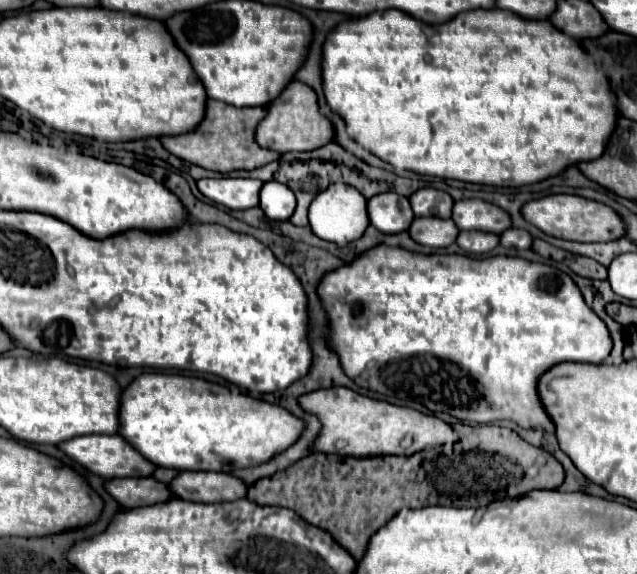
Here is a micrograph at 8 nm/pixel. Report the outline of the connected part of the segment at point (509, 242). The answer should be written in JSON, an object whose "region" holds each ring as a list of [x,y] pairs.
{"region":[[[509,228],[505,230],[505,234],[501,234],[501,246],[503,248],[517,248],[517,250],[527,250],[531,248],[531,234],[527,230],[517,230],[517,228]]]}

